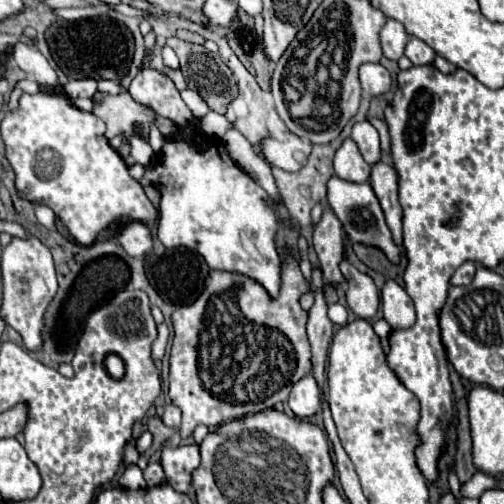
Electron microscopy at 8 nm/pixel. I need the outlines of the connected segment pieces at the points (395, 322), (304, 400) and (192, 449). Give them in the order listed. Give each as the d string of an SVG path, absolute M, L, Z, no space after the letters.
M395 280L385 282L381 290L381 304L383 304L383 318L389 322L393 330L411 328L411 324L415 324L413 300L405 292L405 288L399 286Z
M309 374L301 378L289 396L289 408L297 418L311 418L321 408L319 400L319 386L315 384L315 378Z
M177 446L177 448L163 448L161 466L165 470L167 482L177 490L187 494L191 490L191 474L201 464L199 460L199 446Z

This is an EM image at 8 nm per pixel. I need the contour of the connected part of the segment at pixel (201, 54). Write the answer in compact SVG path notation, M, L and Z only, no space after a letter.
M167 38L165 42L167 46L173 48L173 52L177 54L179 62L181 62L181 72L183 72L183 78L187 82L187 86L191 90L199 90L201 98L207 102L209 110L217 112L217 114L225 114L227 112L227 106L229 102L237 96L237 84L233 80L233 74L231 70L227 68L225 62L221 62L221 58L213 52L207 52L203 46L199 44L189 44L189 42L183 42L179 38Z

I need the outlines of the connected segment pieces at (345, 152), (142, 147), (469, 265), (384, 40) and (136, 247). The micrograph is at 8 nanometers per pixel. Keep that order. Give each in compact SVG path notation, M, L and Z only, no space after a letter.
M347 138L343 146L335 154L335 174L341 180L347 182L369 182L371 166L359 156L359 148L355 148L355 142Z
M133 136L133 138L129 140L129 144L131 144L131 152L129 152L127 158L125 158L127 166L139 164L139 166L143 166L143 168L149 168L149 166L155 162L155 154L153 154L151 146L149 146L149 144L143 144L143 140L139 140L139 136Z
M465 262L455 270L455 274L451 278L451 284L453 286L467 286L467 284L473 282L473 276L475 276L475 264L473 262Z
M389 18L381 28L381 48L383 48L383 54L391 60L399 60L403 56L407 40L409 40L409 34L405 26L393 18Z
M131 222L127 224L121 234L119 234L119 244L125 248L125 252L133 258L143 258L147 252L151 252L153 242L151 242L151 232L139 224L139 222Z

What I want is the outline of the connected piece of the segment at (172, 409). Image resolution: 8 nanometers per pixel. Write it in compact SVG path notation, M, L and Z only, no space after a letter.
M167 404L165 406L165 414L163 414L163 422L167 426L175 426L177 428L181 424L181 410L177 406L173 406L173 404Z

